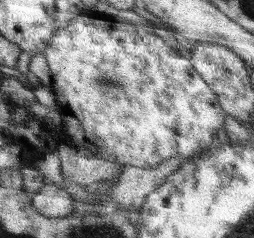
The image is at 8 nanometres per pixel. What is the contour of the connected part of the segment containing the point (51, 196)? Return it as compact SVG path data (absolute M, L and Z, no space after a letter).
M45 184L32 199L34 209L45 217L63 218L73 212L73 196L55 184Z

